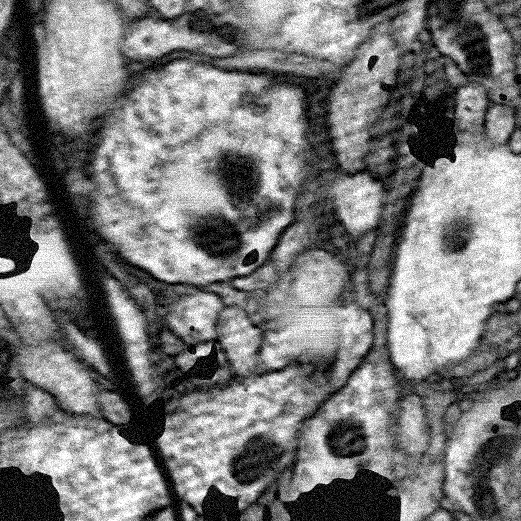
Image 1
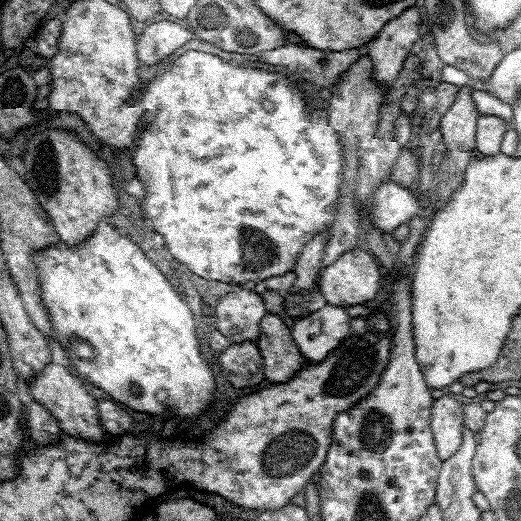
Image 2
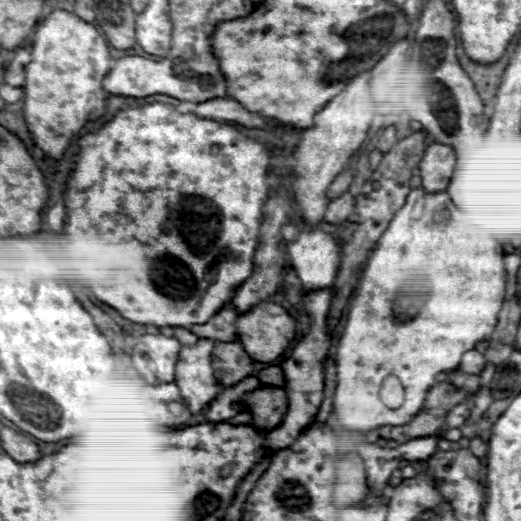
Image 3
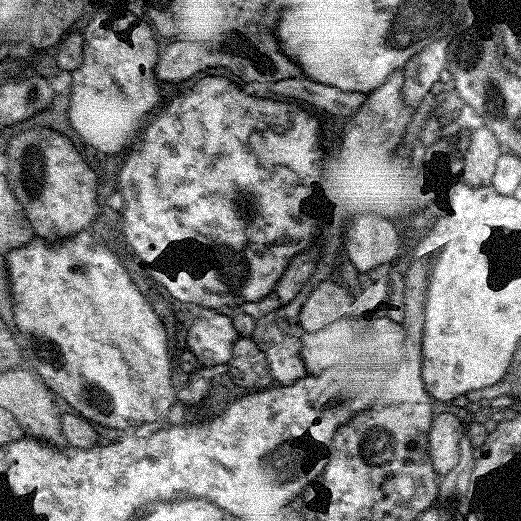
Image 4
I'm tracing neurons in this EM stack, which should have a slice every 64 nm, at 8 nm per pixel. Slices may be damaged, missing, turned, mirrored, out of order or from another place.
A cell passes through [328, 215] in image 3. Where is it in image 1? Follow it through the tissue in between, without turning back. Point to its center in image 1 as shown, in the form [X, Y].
[378, 160]

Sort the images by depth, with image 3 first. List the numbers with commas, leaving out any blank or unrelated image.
3, 1, 4, 2

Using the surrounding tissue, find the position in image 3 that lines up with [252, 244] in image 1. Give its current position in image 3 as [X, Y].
[210, 293]

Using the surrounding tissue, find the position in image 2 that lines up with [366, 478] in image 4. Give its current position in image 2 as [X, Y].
[367, 466]

